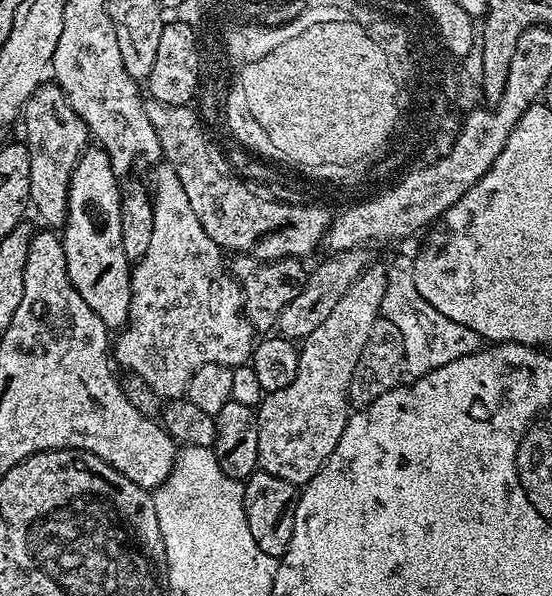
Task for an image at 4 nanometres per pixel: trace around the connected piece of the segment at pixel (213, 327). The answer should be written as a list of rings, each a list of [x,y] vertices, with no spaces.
[[[162,161],[157,164],[158,173],[154,177],[154,187],[152,186],[152,198],[154,201],[154,220],[152,221],[152,242],[148,245],[148,253],[144,253],[142,259],[133,264],[130,272],[130,315],[126,318],[126,326],[117,332],[112,343],[112,359],[122,371],[139,375],[155,390],[164,401],[183,398],[186,394],[188,381],[192,381],[192,373],[200,369],[200,365],[205,363],[223,363],[225,367],[238,369],[238,366],[249,364],[250,356],[254,354],[254,344],[256,342],[256,332],[250,320],[246,318],[245,310],[242,306],[242,289],[238,286],[234,276],[228,270],[227,260],[222,260],[224,256],[223,248],[218,246],[208,233],[204,233],[204,225],[200,225],[200,220],[196,218],[196,212],[192,210],[192,204],[188,201],[188,193],[184,193],[184,185],[180,185],[180,177],[176,177],[176,169],[172,169],[169,163]]]

